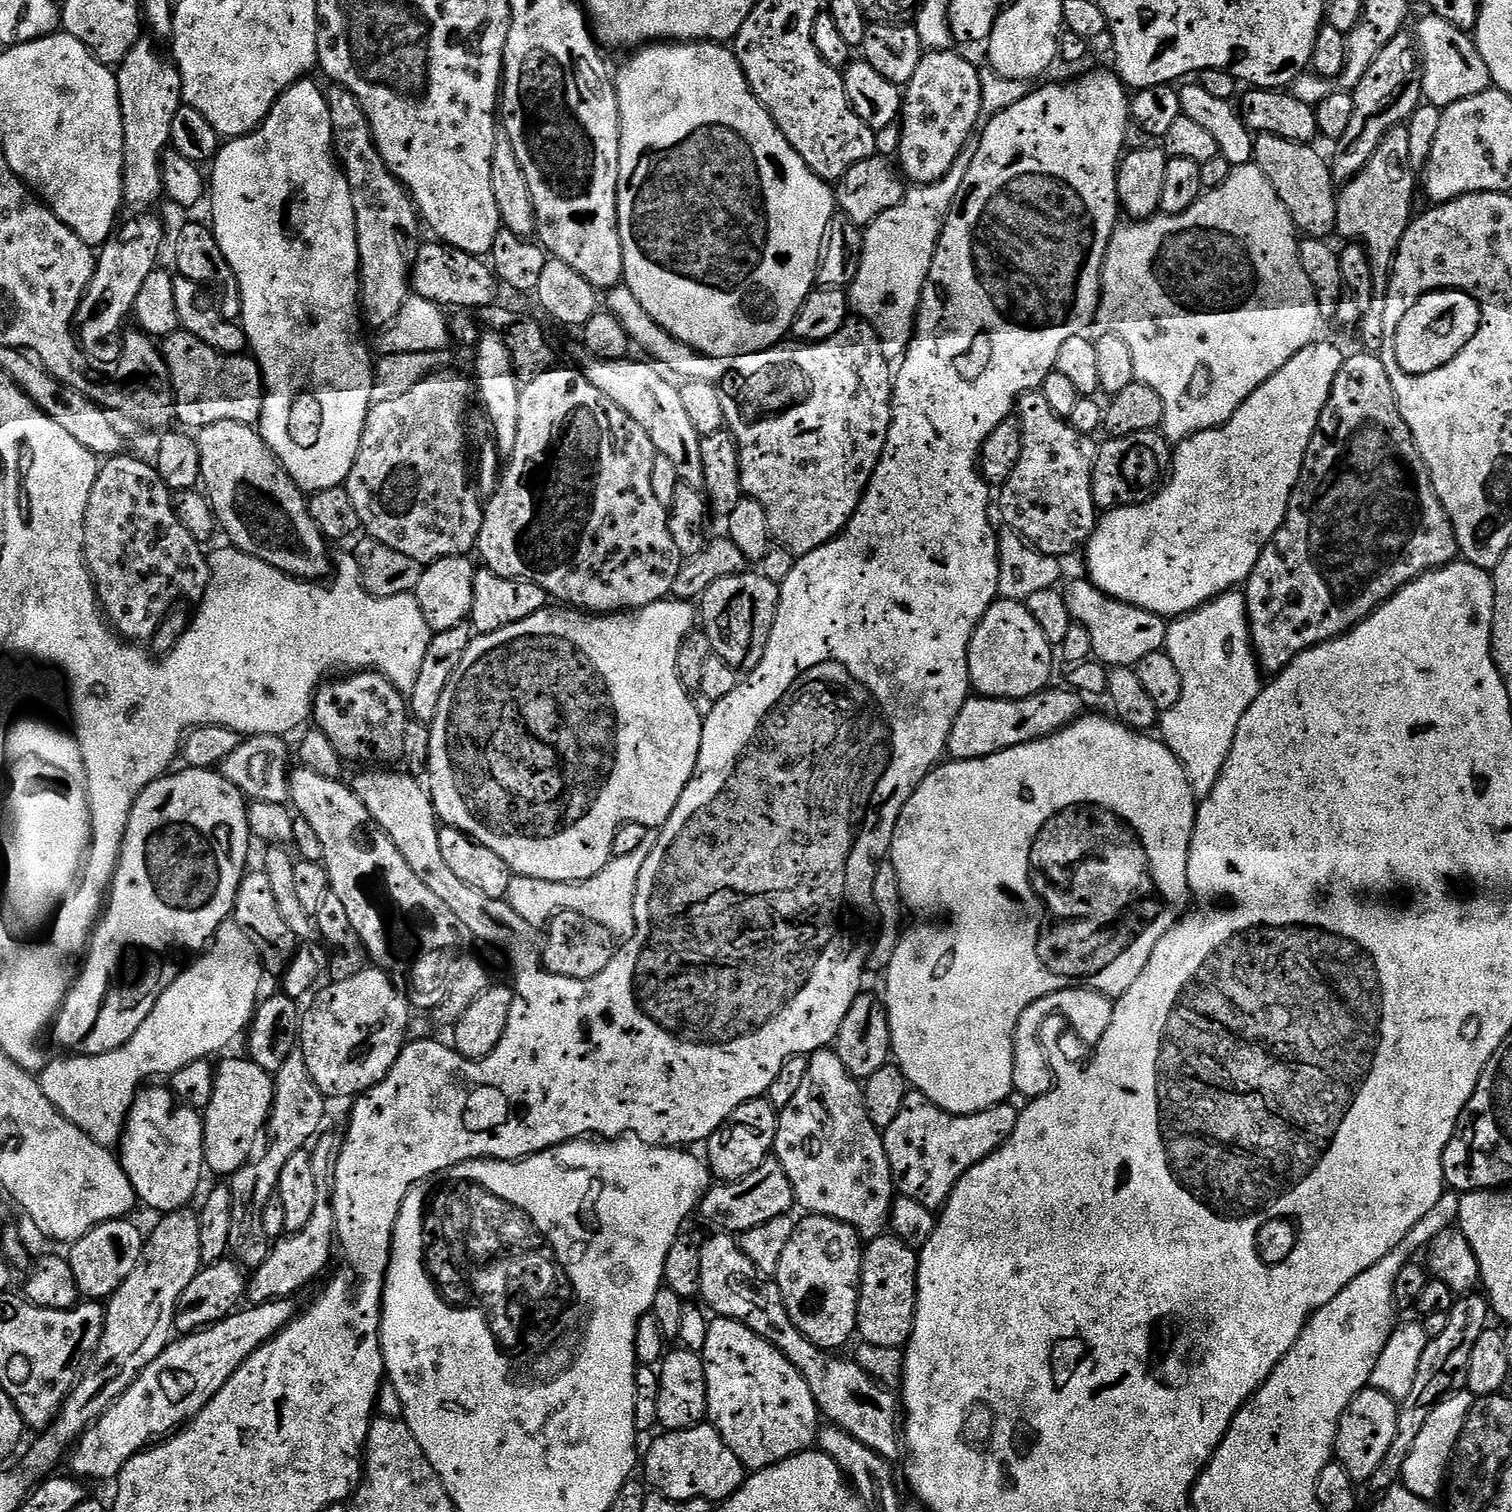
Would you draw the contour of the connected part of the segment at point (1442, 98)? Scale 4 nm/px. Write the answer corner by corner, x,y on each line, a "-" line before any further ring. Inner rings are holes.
1428,14
1417,26
1414,36
1422,57
1422,96
1427,103
1443,110
1454,102
1462,102
1462,98
1482,94
1493,87
1490,70
1486,62
1482,62
1482,54
1469,33
1450,26
1450,22
1440,16

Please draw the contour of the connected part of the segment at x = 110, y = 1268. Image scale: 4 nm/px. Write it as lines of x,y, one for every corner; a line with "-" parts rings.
121,1218
99,1224
98,1227
89,1230
81,1240
75,1241
71,1245
67,1258
70,1262
70,1270
74,1270
74,1279
78,1282
81,1297
92,1302
107,1301
116,1293
118,1286
122,1286
122,1282
126,1282
126,1278
130,1278
130,1270
134,1270
134,1266
138,1266
138,1258
144,1249
146,1236
143,1231
140,1233
138,1225
131,1224
130,1221
131,1219

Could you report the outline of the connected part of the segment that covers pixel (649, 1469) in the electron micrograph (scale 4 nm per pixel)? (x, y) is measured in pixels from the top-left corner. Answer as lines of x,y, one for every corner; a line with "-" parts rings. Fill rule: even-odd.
711,1423
695,1424
692,1428
683,1428
677,1432
665,1431
648,1448
648,1453
642,1456
643,1479
659,1495
668,1496
671,1500
706,1500
709,1502
723,1502
733,1496
744,1485
746,1469
744,1464
726,1446
726,1442
720,1436
720,1431
713,1428

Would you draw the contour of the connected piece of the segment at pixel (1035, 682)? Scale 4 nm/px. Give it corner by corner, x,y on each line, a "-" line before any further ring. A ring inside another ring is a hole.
997,599
996,603
991,604
986,610
986,614
980,620
980,624
974,630
972,641
970,642
970,650
968,651
968,679
971,687
975,689
981,696
992,696
995,700
1017,700
1018,698
1026,698
1033,696
1039,692
1045,691
1049,687
1048,679
1052,676
1052,656
1054,660
1053,645
1048,643
1046,634
1042,634
1042,630
1038,627
1038,622
1034,622
1034,618
1030,618
1030,610
1027,603
1018,600

